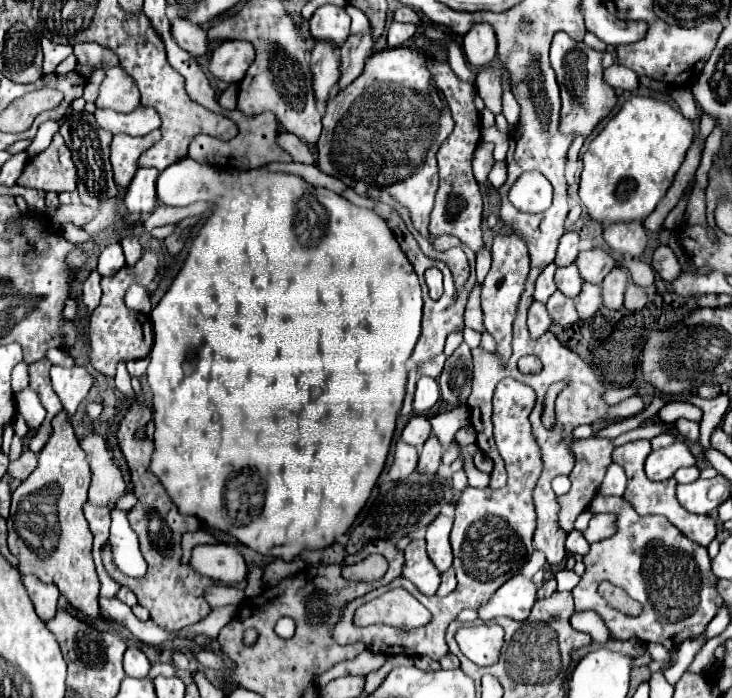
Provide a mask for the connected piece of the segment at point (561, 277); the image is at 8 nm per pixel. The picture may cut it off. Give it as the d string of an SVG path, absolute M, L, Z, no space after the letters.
M576 263L558 269L558 273L556 273L556 285L558 285L558 289L566 297L572 297L574 299L580 293L580 289L582 289L582 277L578 273Z

